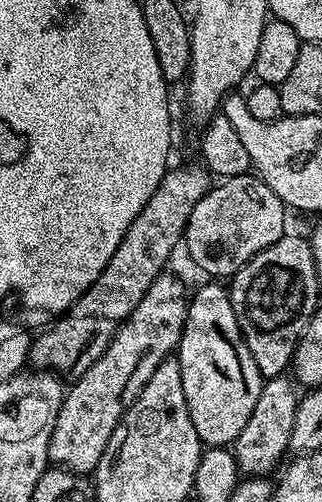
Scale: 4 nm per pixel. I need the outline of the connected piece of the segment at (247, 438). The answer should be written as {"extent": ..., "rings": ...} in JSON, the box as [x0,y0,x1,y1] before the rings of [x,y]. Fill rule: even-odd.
{"extent":[232,377,300,476],"rings":[[[293,377],[267,378],[263,381],[256,408],[252,408],[248,424],[244,424],[240,436],[232,443],[234,459],[238,461],[238,469],[243,475],[270,476],[274,469],[279,469],[278,461],[290,450],[299,401],[300,390]]]}

